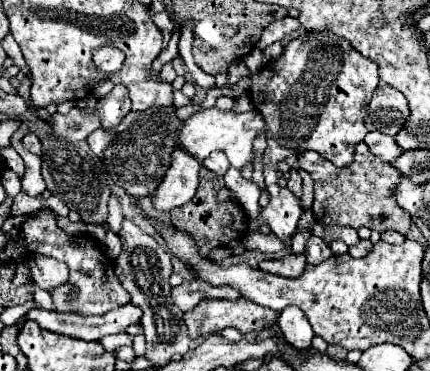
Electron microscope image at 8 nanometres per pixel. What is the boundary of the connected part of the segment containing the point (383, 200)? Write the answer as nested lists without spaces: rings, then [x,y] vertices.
[[[365,142],[357,144],[355,158],[345,168],[337,168],[331,162],[325,162],[325,158],[321,158],[313,150],[299,154],[299,166],[303,170],[307,170],[315,182],[313,214],[315,214],[317,222],[351,226],[355,230],[361,226],[367,226],[367,228],[379,230],[379,232],[383,232],[383,230],[397,230],[399,234],[409,232],[411,218],[393,200],[399,170],[387,162],[381,162],[381,158],[375,158],[375,154],[369,152]]]

